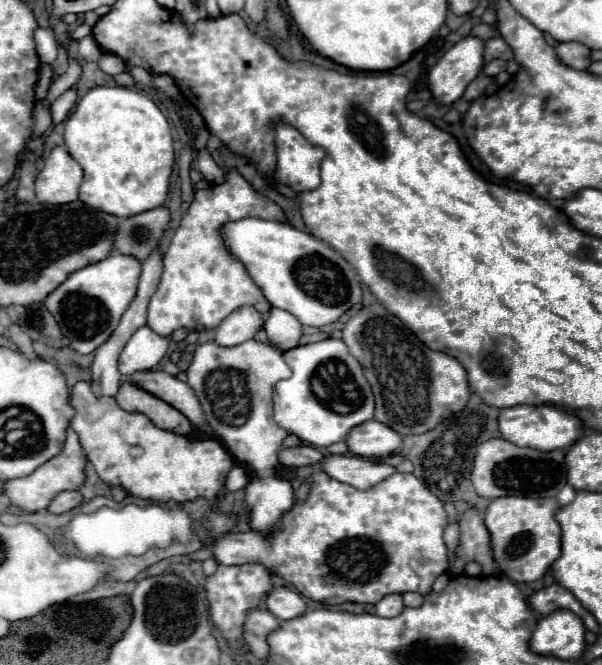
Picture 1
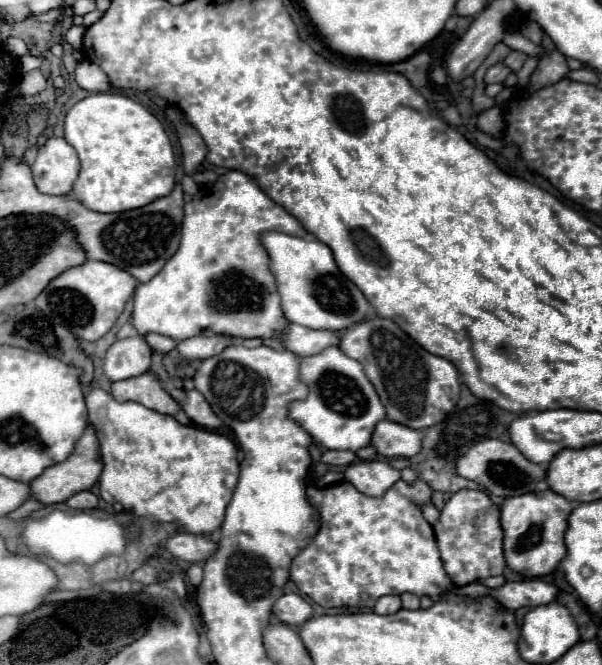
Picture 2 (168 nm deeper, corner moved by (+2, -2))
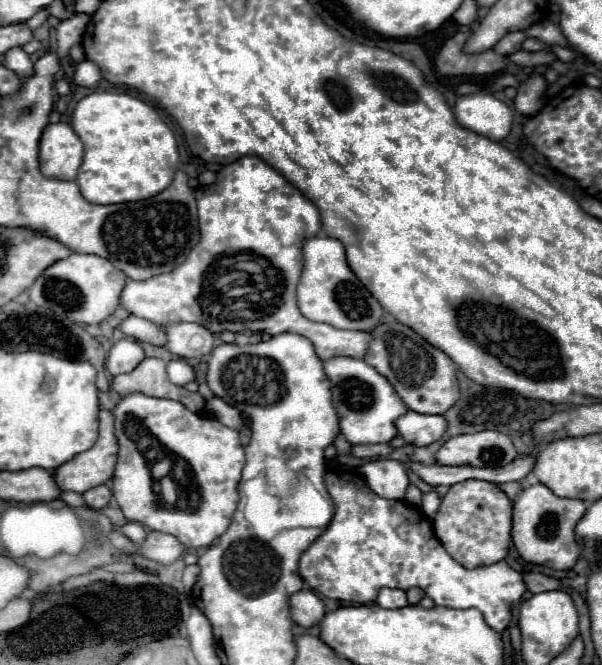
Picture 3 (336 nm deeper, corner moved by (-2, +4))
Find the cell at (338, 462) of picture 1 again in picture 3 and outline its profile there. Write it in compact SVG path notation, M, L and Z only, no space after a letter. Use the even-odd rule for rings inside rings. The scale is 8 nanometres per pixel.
M377 459L359 467L359 473L365 477L367 485L385 499L403 499L409 479L405 465L395 459Z

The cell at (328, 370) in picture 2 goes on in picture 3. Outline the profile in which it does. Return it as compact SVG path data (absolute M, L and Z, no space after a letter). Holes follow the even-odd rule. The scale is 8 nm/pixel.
M331 357L323 361L323 369L327 379L333 383L333 407L339 417L341 435L351 445L389 443L397 435L395 419L407 413L405 403L397 399L397 393L393 391L393 387L389 387L389 381L363 359L353 357Z

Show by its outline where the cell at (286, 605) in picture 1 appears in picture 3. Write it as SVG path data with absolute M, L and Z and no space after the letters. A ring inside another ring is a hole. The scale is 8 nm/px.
M301 589L289 597L289 611L297 625L311 627L317 625L325 615L325 605L311 589Z

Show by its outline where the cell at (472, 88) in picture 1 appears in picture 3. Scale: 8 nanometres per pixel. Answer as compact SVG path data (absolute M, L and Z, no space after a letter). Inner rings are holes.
M515 51L509 55L509 59L519 65L519 67L537 67L543 63L555 61L555 55L549 51L537 51L537 53L527 53L527 51Z

